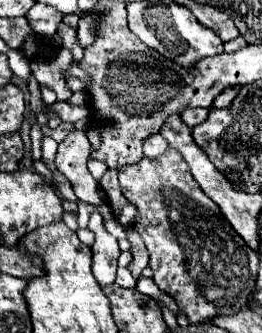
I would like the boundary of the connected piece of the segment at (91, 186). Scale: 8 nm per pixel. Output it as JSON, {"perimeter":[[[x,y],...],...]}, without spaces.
{"perimeter":[[[71,131],[59,143],[55,165],[71,181],[73,191],[81,201],[91,205],[101,205],[103,201],[99,199],[99,193],[97,193],[97,181],[87,169],[89,147],[91,143],[85,137],[85,131]]]}

